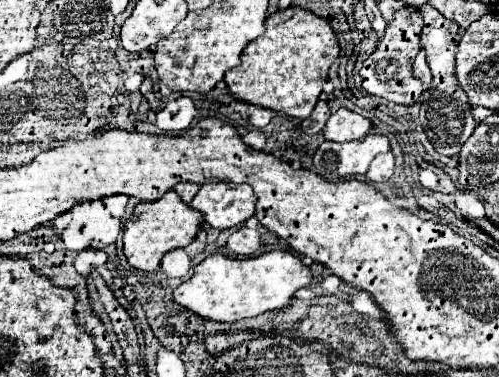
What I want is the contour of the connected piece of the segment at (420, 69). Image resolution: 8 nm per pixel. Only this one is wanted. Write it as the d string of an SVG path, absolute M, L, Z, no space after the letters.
M421 49L419 51L419 55L417 55L417 59L415 59L415 63L413 63L413 71L415 71L415 77L419 77L421 81L425 81L425 83L431 83L431 69L429 69L429 65L427 65L427 61L425 61L425 51Z

